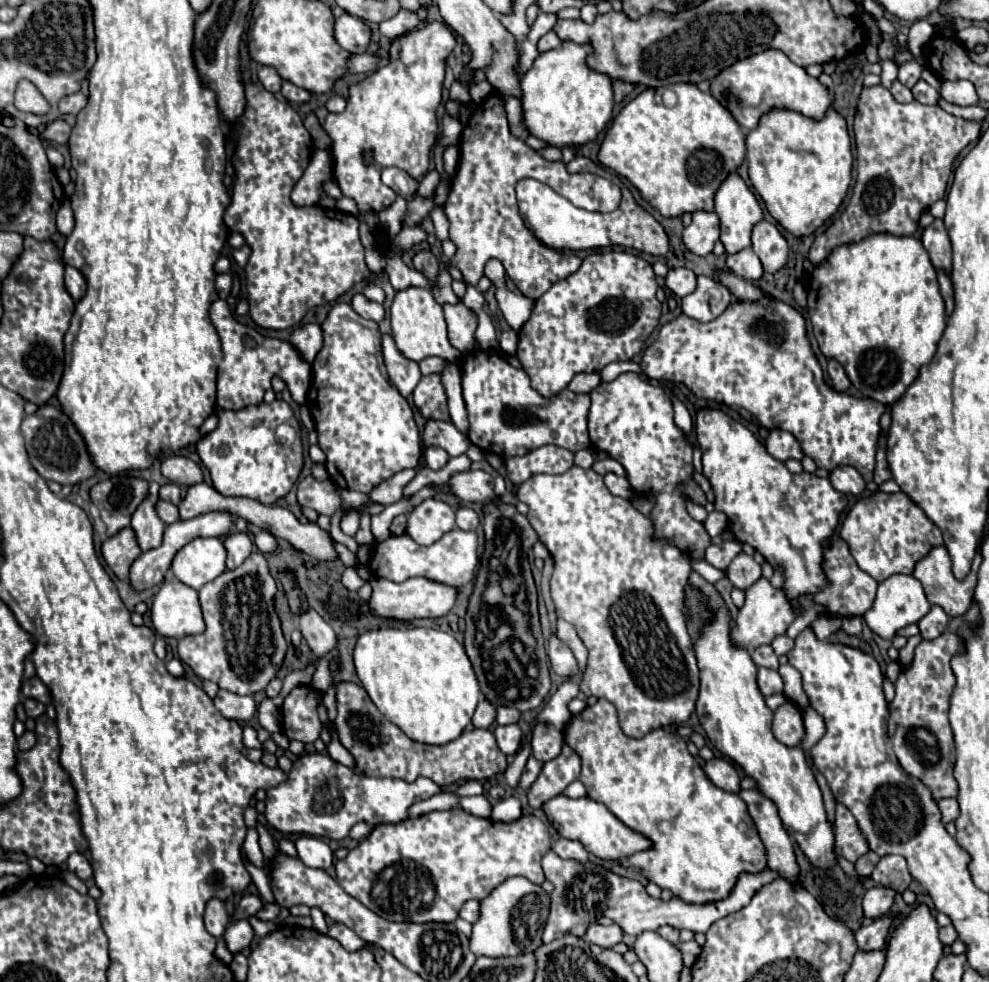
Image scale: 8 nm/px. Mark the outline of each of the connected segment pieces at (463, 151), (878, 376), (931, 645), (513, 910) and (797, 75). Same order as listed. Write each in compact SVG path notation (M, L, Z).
M496 92L470 116L468 126L460 136L460 164L452 178L452 190L444 204L444 212L450 220L450 240L456 244L452 266L464 274L464 280L472 286L482 278L484 264L496 258L506 268L508 278L518 290L538 300L554 282L574 274L582 260L574 254L562 254L544 246L518 216L514 186L518 180L534 176L552 186L560 196L566 196L574 206L596 212L612 212L620 204L620 188L606 178L594 174L570 174L562 160L550 162L540 152L532 150L524 140L512 136L506 120L504 98Z
M872 234L860 242L836 246L812 272L808 314L822 354L844 366L856 390L882 404L894 404L904 394L904 388L918 376L920 366L932 360L946 328L944 300L934 278L934 266L922 242L912 236Z
M944 632L936 640L924 640L916 646L916 660L904 668L894 682L896 696L890 704L888 736L902 768L924 782L934 800L956 798L958 784L952 774L954 770L954 738L948 724L948 700L954 688L954 676L950 658L956 652L964 652L962 638L954 632Z
M512 876L504 880L488 898L480 902L480 918L474 924L470 948L476 956L520 956L534 952L542 944L542 930L550 912L550 896L534 882Z
M764 50L724 68L716 78L710 80L710 92L732 112L738 124L746 130L756 128L760 116L774 106L796 110L808 118L818 120L832 106L834 100L832 94L816 78L808 76L804 68L796 66L780 50Z

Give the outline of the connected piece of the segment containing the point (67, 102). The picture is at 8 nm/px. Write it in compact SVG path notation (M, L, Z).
M76 92L72 96L66 96L64 100L60 100L60 114L78 114L84 106L86 106L86 96L82 92Z

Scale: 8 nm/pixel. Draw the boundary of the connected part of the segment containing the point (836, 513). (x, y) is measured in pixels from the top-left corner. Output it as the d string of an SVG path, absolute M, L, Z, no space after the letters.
M704 408L704 410L698 410L698 414L696 414L696 438L698 438L698 444L700 444L700 448L702 448L704 476L710 480L710 484L712 484L712 488L714 488L714 496L716 496L714 506L716 506L716 510L720 510L720 512L724 512L724 514L728 516L728 522L730 522L728 528L732 530L734 538L736 538L738 542L746 542L746 544L754 546L754 548L756 548L756 550L758 550L758 552L760 552L760 554L762 554L770 564L774 564L774 566L782 564L782 568L784 568L784 576L786 576L784 590L786 590L786 594L788 594L790 600L796 600L800 594L818 592L820 588L824 588L828 582L826 582L824 570L820 568L820 564L822 564L822 544L824 544L826 538L830 538L830 536L834 534L834 530L836 530L836 526L838 526L838 520L840 520L840 514L842 514L842 510L844 510L844 506L846 506L846 496L844 496L842 492L838 492L838 490L830 484L828 478L818 478L816 474L808 474L808 472L790 474L788 468L784 466L784 462L772 458L772 456L766 452L764 444L760 444L758 438L756 438L756 436L754 436L746 426L742 426L742 424L736 422L736 420L732 420L726 412L722 412L722 410L718 410L718 408Z

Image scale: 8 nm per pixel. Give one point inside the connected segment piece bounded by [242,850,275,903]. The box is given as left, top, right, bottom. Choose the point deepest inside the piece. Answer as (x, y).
(259, 877)

